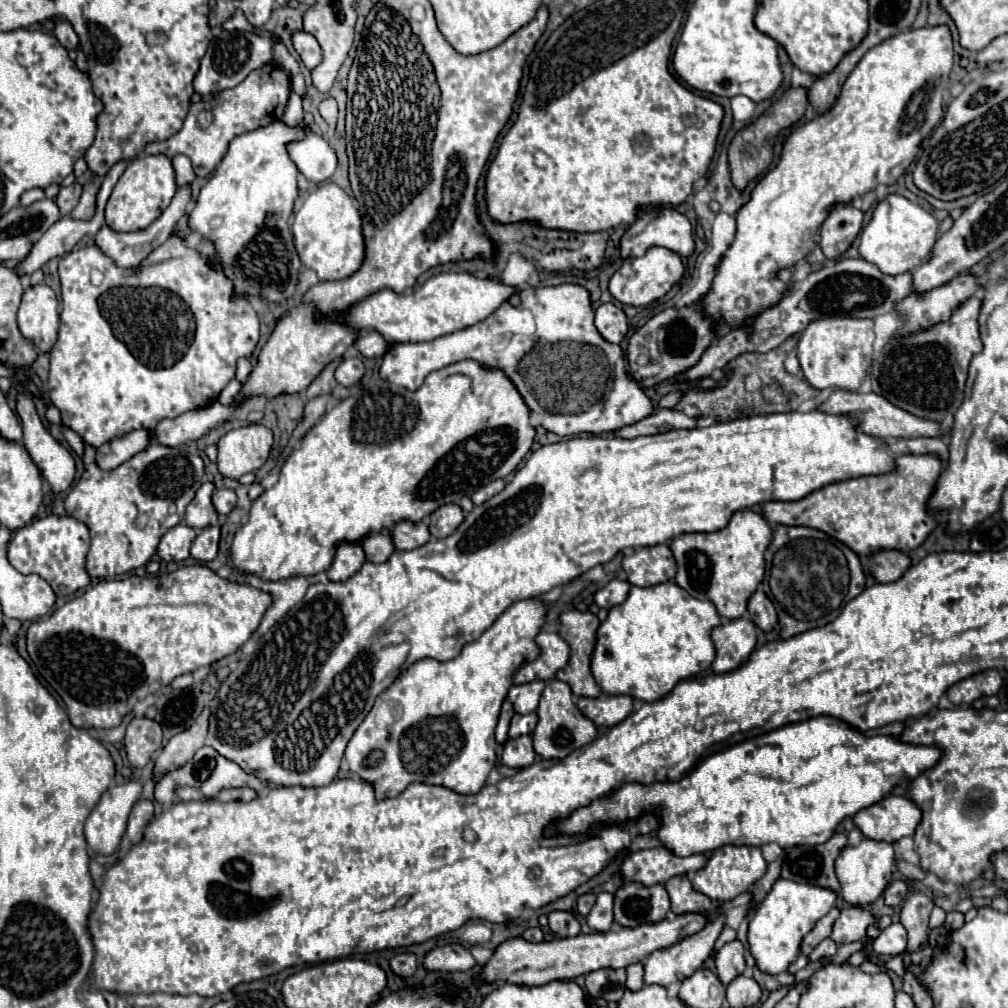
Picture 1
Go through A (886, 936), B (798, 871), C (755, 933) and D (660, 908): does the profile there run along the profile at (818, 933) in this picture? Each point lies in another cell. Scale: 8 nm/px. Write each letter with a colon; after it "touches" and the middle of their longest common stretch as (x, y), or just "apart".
A: apart
B: apart
C: touches (814, 926)
D: apart

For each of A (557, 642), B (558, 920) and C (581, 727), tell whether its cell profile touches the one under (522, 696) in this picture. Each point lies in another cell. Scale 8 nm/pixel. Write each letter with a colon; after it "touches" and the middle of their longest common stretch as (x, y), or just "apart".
A: touches (529, 681)
B: apart
C: touches (540, 695)

